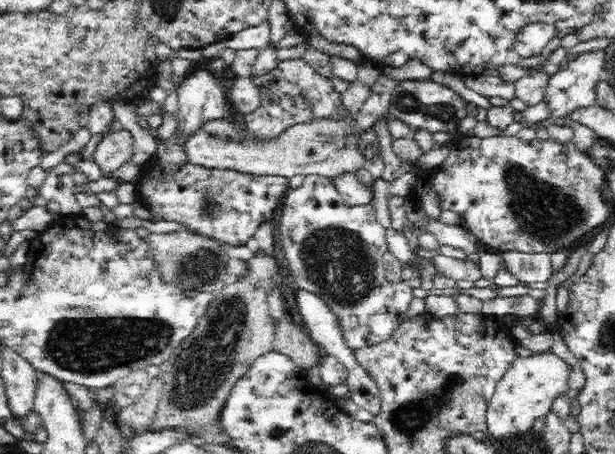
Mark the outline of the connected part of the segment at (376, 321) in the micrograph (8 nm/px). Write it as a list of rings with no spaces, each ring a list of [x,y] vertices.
[[[310,176],[305,178],[303,186],[290,190],[277,226],[292,281],[298,290],[310,292],[326,302],[337,318],[340,337],[350,349],[380,344],[390,338],[401,323],[408,321],[406,312],[413,302],[413,290],[406,282],[393,286],[385,276],[384,258],[390,254],[387,229],[378,222],[375,209],[347,205],[334,179]]]

